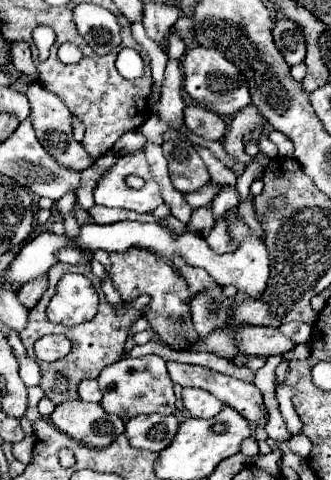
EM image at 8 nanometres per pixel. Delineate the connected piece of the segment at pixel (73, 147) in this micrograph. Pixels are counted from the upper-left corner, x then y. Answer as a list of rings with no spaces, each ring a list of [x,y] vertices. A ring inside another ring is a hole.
[[[32,83],[32,85],[28,87],[28,91],[26,91],[26,97],[28,97],[30,109],[32,109],[32,111],[30,111],[30,121],[32,121],[32,125],[34,125],[36,137],[38,137],[38,141],[42,143],[42,147],[44,147],[58,163],[62,163],[62,165],[66,165],[66,167],[72,167],[72,169],[88,169],[88,167],[94,163],[94,159],[86,153],[86,149],[84,149],[80,143],[74,141],[74,137],[72,137],[72,113],[70,113],[70,109],[66,107],[66,103],[64,103],[58,95],[50,93],[46,87],[42,87],[40,83]]]

